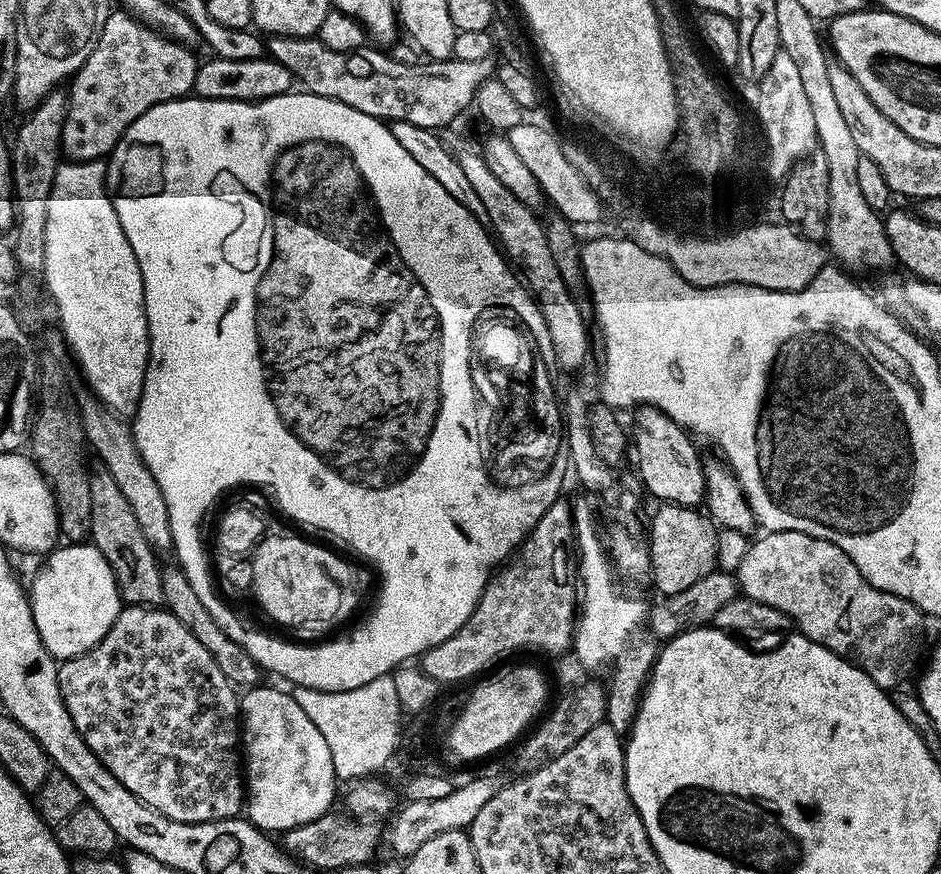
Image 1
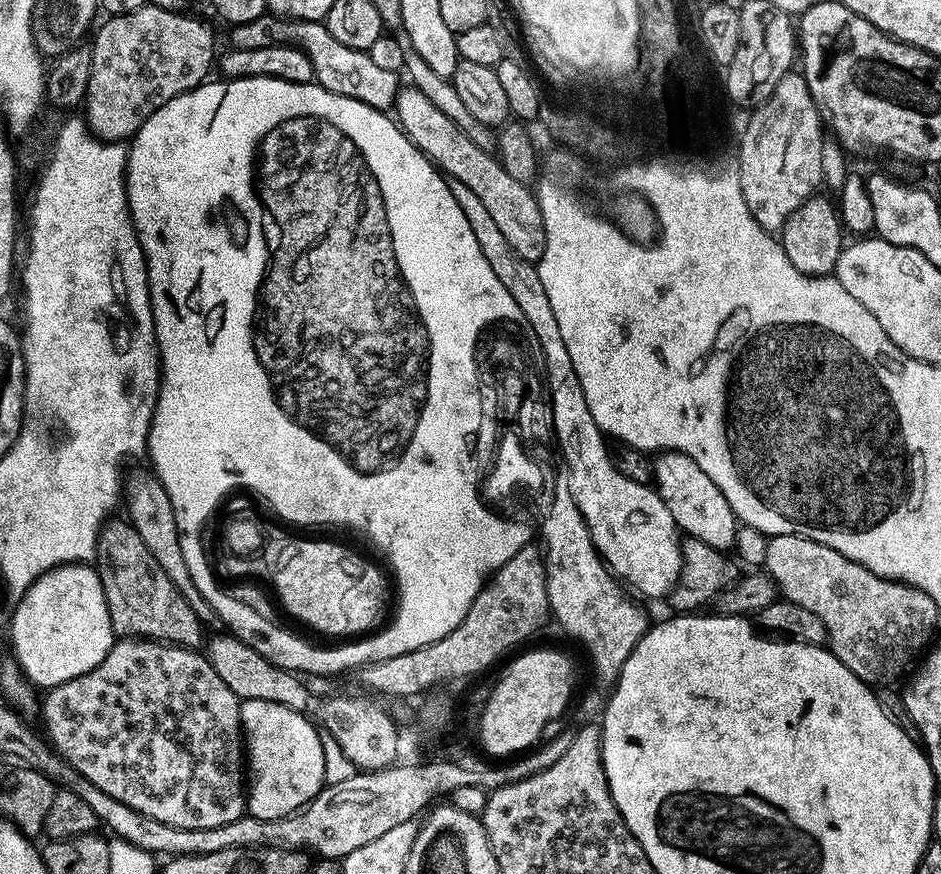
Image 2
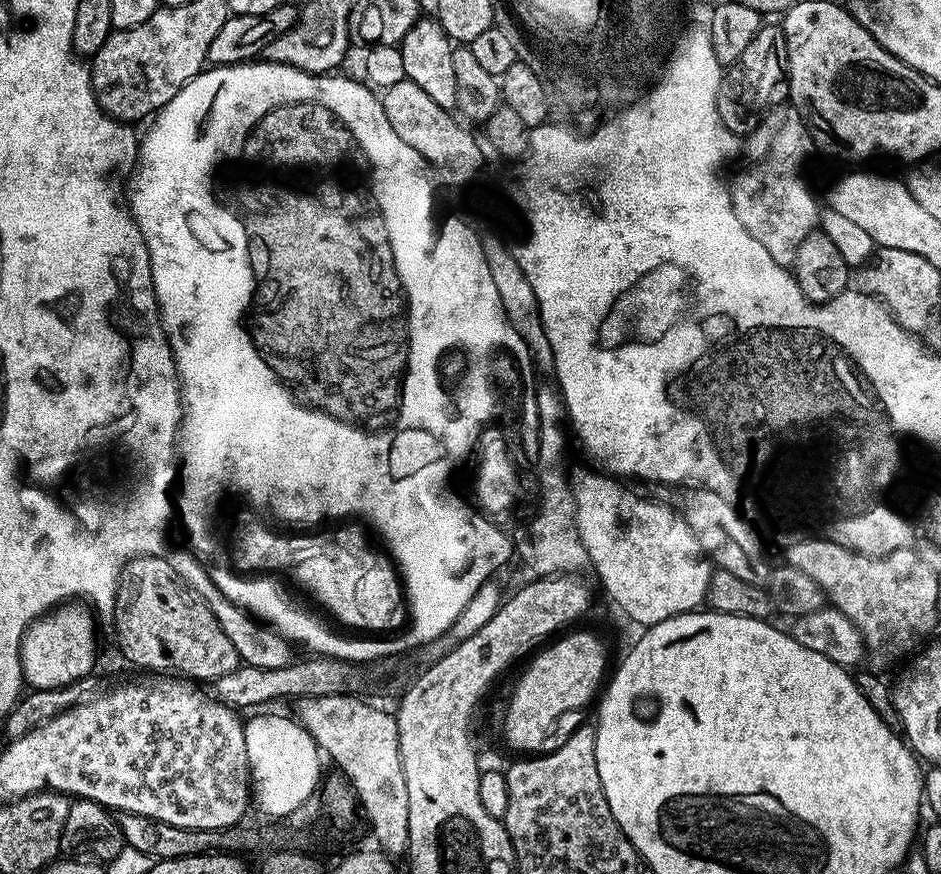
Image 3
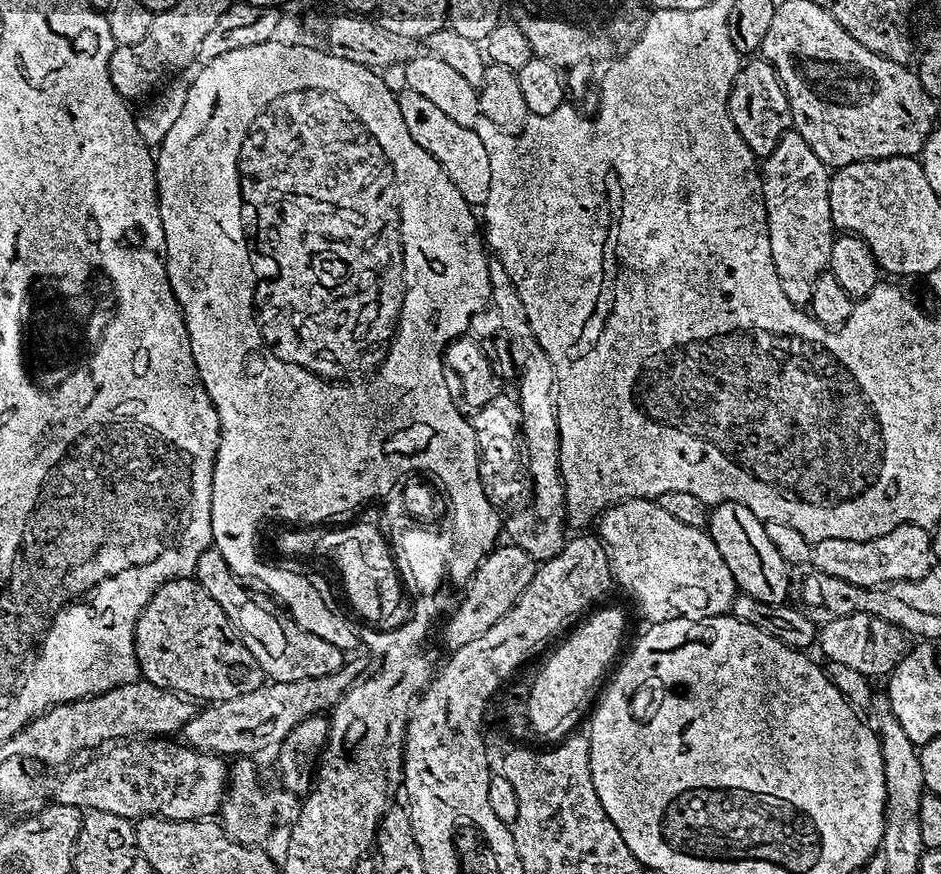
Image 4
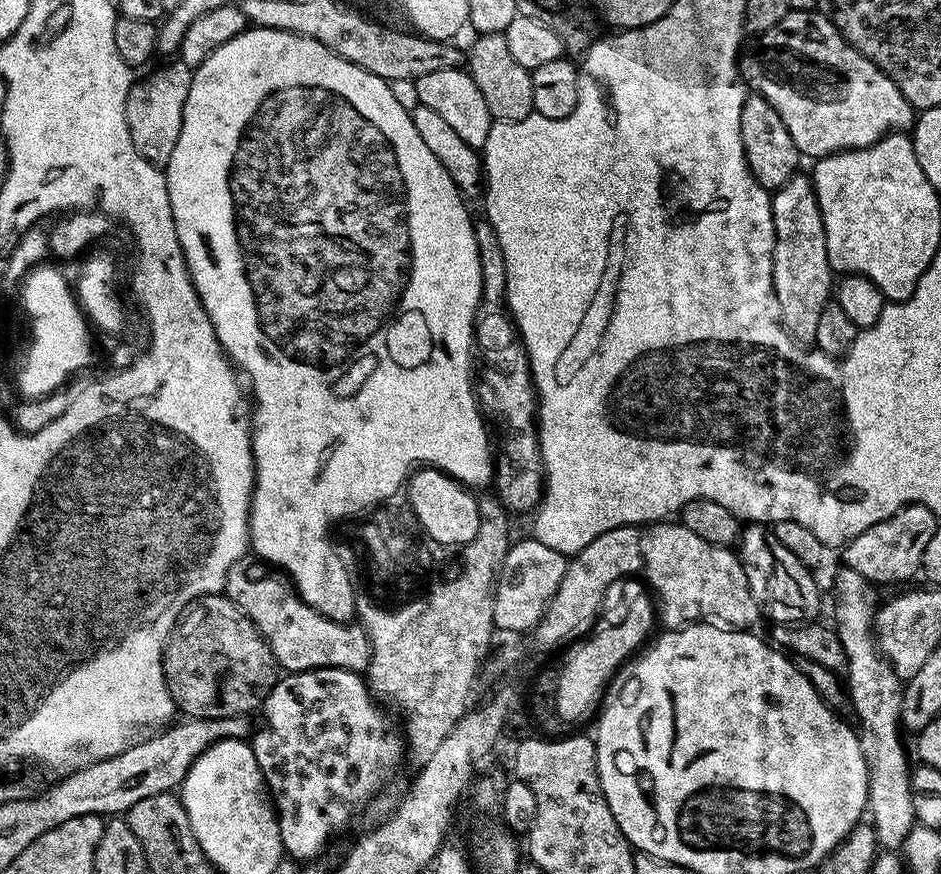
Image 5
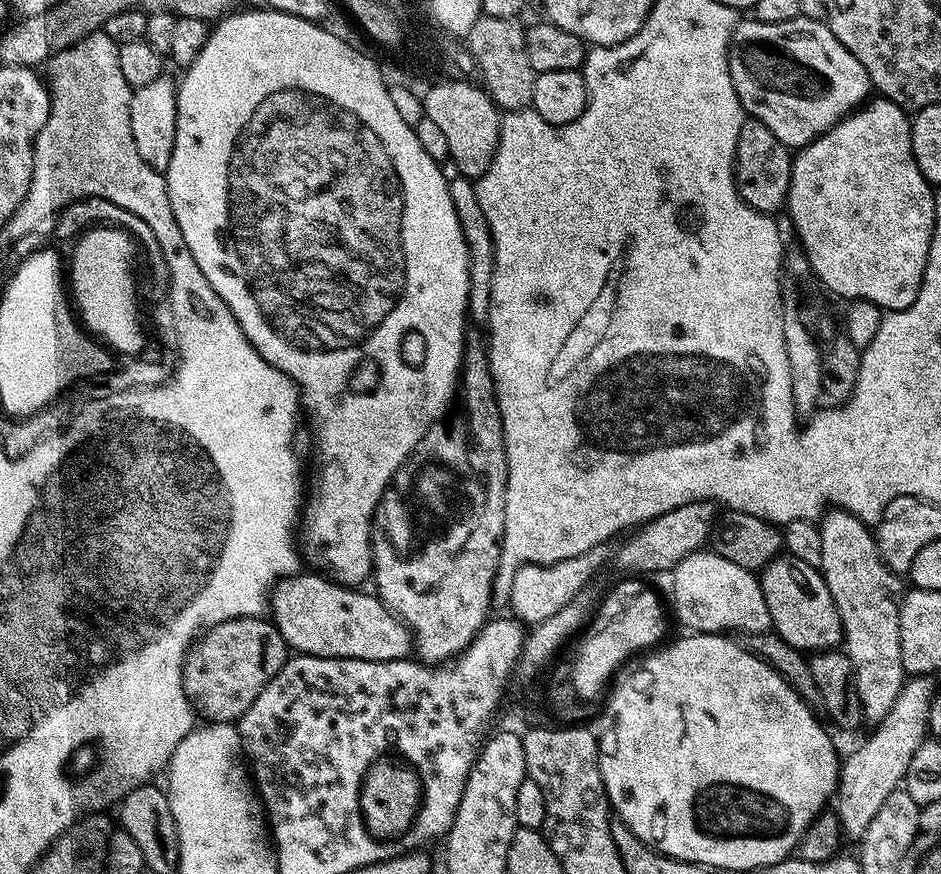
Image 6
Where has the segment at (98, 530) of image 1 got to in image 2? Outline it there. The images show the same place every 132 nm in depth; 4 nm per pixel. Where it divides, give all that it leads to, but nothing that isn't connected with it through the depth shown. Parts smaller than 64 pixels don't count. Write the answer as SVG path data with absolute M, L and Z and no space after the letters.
M109 519L101 528L94 557L94 567L101 578L115 635L120 638L151 638L179 644L181 648L199 649L205 639L205 625L201 624L194 610L190 610L190 602L182 598L178 586L166 578L166 570L158 566L154 554L146 550L146 542L138 538L138 530L134 530L127 519L116 519Z

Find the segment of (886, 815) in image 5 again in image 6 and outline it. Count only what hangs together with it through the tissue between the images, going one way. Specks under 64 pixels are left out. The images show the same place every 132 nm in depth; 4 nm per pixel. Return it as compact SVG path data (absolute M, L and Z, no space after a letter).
M829 510L824 513L819 525L822 534L822 562L819 569L824 574L824 581L840 615L844 631L842 648L847 652L850 662L854 662L854 678L865 721L875 726L886 718L886 714L890 714L890 706L894 706L906 679L902 666L902 634L900 633L901 577L884 565L873 529L863 524L854 514L843 510Z

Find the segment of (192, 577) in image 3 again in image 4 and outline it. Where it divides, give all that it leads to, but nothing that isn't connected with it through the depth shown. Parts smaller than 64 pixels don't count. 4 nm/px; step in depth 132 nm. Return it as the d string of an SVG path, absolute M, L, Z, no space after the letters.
M214 550L203 552L198 558L194 578L202 590L222 606L222 614L230 618L230 626L239 634L246 650L254 654L254 662L258 662L269 681L302 682L306 678L322 678L334 674L346 663L345 649L326 642L326 638L318 638L318 634L302 630L302 626L295 624L279 607L268 608L266 601L247 592L226 566L222 554Z

